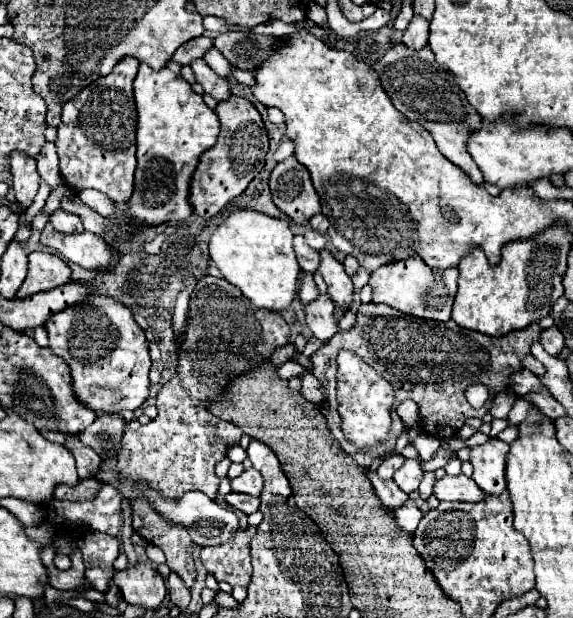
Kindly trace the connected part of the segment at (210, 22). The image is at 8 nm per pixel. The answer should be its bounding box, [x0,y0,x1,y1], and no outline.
[204,16,238,32]

